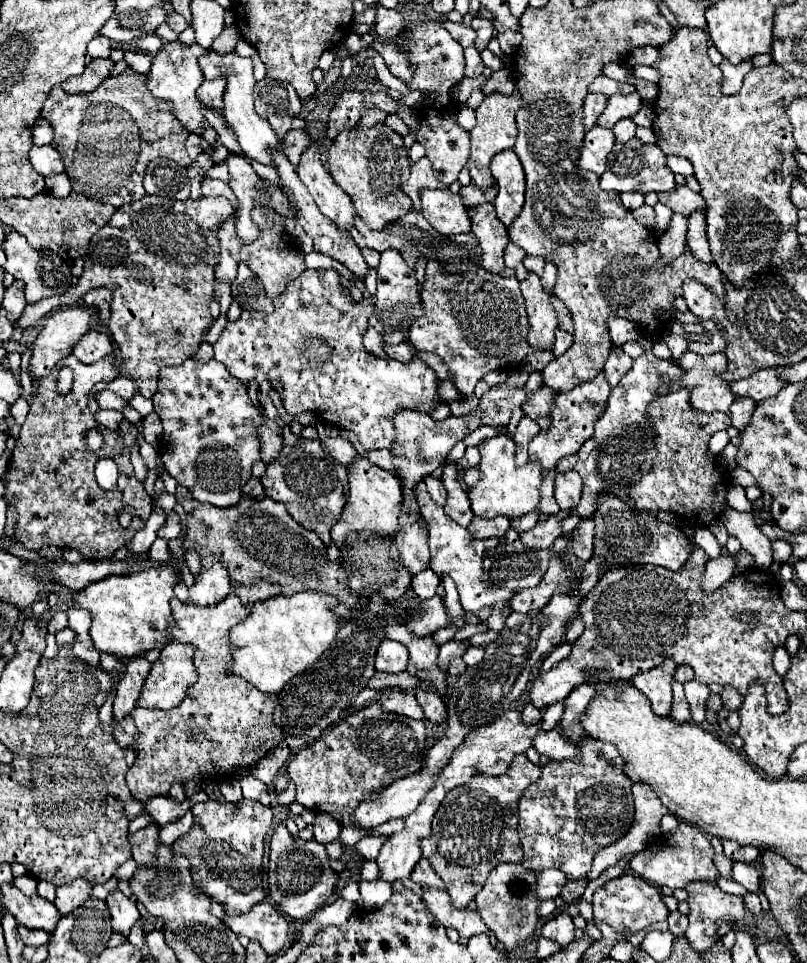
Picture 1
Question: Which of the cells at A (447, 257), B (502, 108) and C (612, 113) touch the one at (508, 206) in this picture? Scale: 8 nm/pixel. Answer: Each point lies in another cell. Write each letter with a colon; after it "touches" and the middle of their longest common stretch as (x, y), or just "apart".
A: apart
B: touches (490, 164)
C: apart

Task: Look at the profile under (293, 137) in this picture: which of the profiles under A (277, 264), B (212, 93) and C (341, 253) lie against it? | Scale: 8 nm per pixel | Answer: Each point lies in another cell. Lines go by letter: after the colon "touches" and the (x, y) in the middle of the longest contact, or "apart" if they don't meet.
A: apart
B: apart
C: touches (289, 160)

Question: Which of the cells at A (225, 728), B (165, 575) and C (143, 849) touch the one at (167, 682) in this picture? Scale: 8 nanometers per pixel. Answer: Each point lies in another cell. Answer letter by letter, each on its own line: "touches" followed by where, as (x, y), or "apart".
A: touches (187, 688)
B: touches (166, 645)
C: apart

